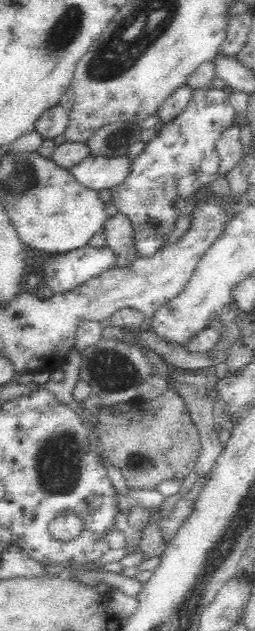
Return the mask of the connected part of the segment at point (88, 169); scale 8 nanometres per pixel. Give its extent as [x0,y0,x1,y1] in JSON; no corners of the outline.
[69,154,133,190]

